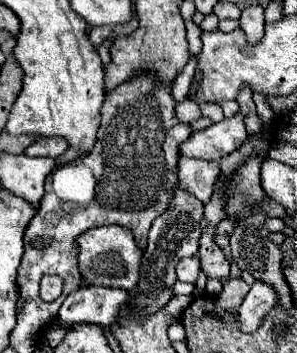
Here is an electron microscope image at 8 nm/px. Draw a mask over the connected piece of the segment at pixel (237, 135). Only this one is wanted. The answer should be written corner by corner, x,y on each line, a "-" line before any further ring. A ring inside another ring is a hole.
243,114
221,120
203,132
193,132
189,140
179,146
179,156
199,160
219,160
237,150
247,138

